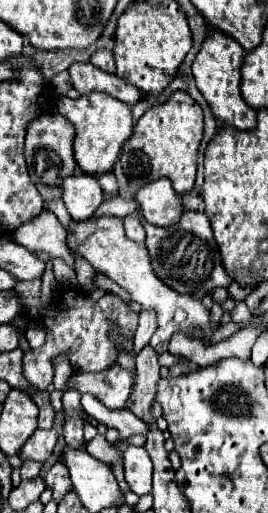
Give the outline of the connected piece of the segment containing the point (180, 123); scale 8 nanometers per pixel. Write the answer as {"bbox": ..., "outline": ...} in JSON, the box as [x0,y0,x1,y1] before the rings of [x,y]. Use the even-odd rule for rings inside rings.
{"bbox":[119,93,203,195],"outline":[[[173,93],[167,103],[147,109],[119,155],[129,185],[137,189],[155,179],[167,177],[173,183],[177,195],[189,193],[195,185],[197,153],[201,139],[203,139],[203,111],[187,93]]]}

